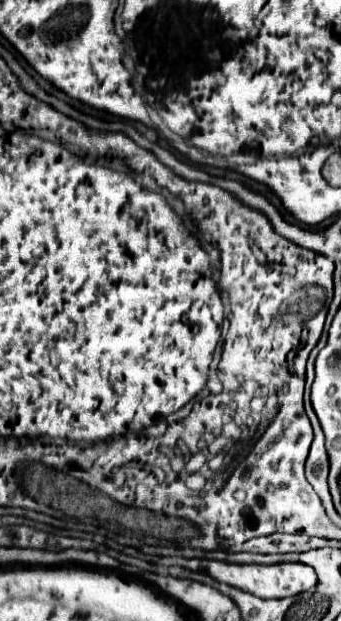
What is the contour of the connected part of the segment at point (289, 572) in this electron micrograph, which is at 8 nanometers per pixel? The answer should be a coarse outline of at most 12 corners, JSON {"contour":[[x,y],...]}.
{"contour":[[219,562],[219,580],[259,598],[317,584],[307,564]]}

